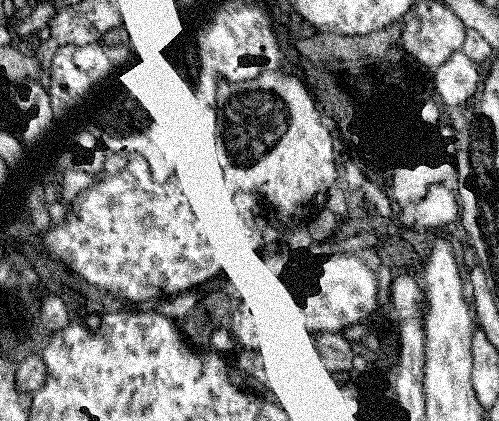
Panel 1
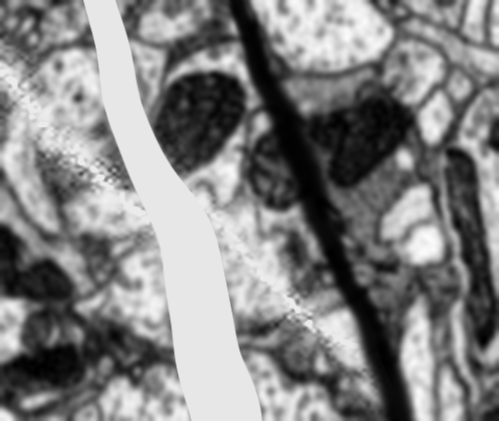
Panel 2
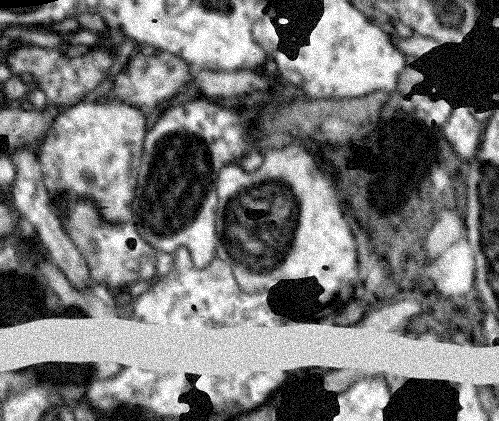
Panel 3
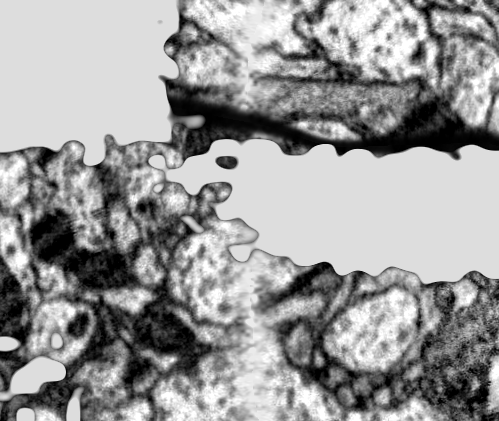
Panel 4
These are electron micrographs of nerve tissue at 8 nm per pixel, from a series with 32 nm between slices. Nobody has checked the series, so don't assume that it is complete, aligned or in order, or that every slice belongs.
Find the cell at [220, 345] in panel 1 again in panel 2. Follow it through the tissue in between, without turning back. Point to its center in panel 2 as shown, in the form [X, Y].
[322, 366]

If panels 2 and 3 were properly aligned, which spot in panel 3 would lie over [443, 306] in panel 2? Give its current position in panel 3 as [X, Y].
[480, 330]

